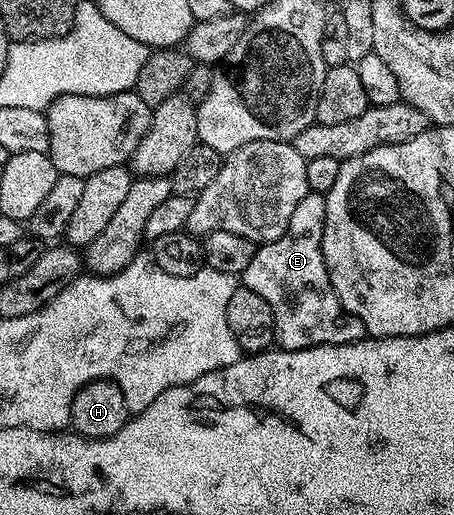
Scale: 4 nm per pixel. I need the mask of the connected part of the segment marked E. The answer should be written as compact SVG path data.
M308 192L294 215L290 215L286 231L278 239L263 242L242 275L243 288L262 295L270 303L270 311L274 311L275 344L279 348L309 349L365 340L362 319L344 310L330 283L322 255L325 223L325 194Z

